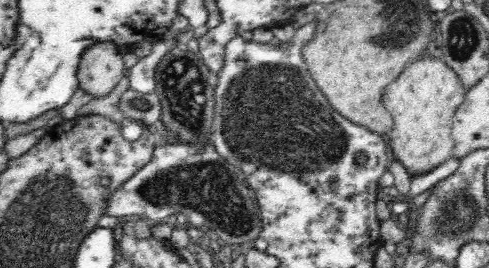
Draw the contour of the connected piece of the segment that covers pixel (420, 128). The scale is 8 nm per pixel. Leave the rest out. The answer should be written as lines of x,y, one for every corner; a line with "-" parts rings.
423,57
409,63
403,75
383,93
383,105
391,114
394,126
385,136
391,157
399,161
410,176
424,174
452,157
452,123
455,112
466,96
459,76
442,59

